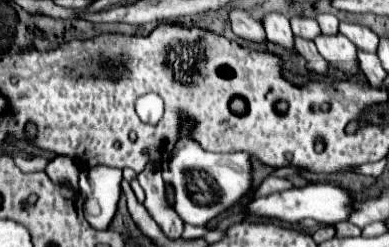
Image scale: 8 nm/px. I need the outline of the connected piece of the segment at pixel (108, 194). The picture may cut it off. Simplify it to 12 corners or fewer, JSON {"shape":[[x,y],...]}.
{"shape":[[121,169],[80,172],[84,215],[93,229],[113,221]]}

